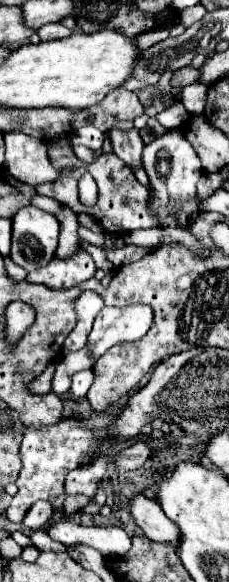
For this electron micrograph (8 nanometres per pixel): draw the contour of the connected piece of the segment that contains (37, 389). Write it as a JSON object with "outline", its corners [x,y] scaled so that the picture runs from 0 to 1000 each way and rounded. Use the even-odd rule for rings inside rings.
{"outline":[[[214,624],[205,634],[188,637],[188,644],[135,658],[135,665],[127,665],[135,675],[214,675],[231,644],[240,644],[240,624]]]}

